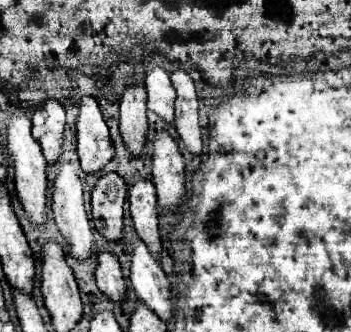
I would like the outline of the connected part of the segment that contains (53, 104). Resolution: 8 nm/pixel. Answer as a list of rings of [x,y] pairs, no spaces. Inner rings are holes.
[[[47,101],[33,113],[33,137],[41,143],[43,155],[49,165],[55,165],[61,157],[65,131],[65,109],[57,101]]]

